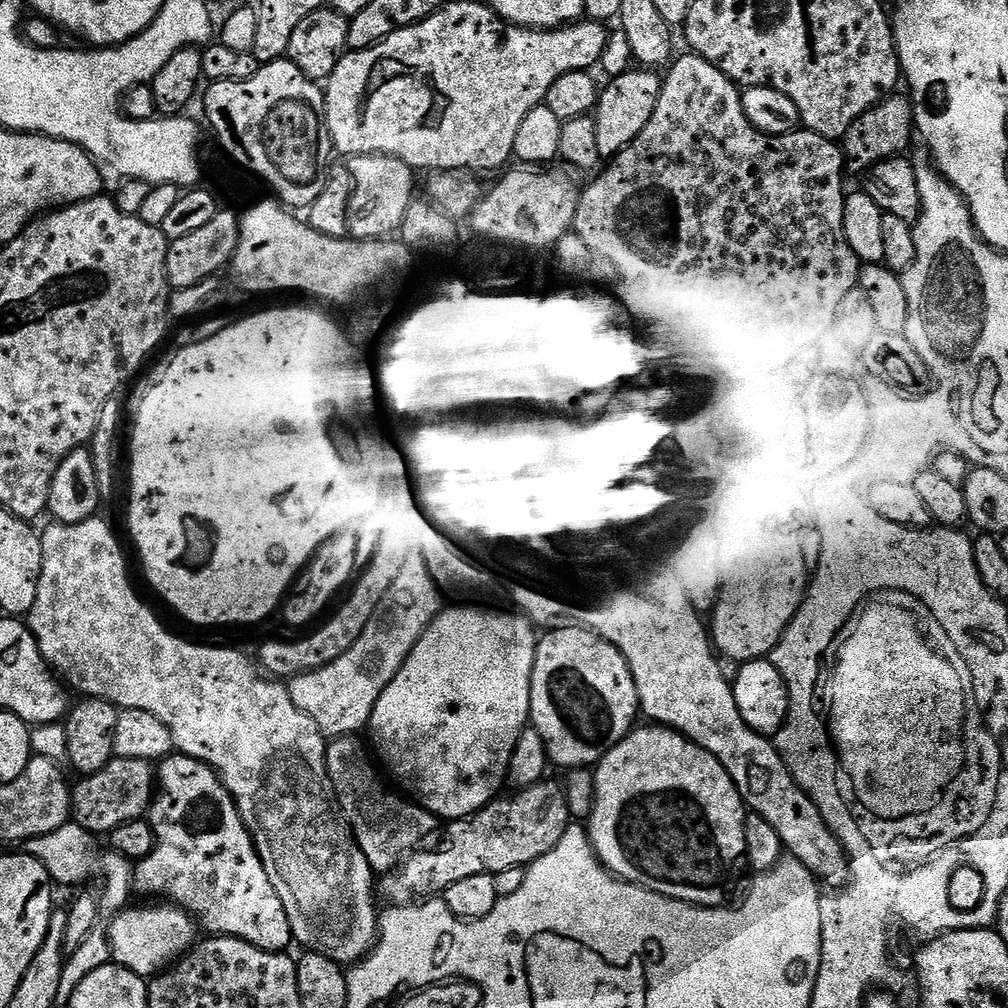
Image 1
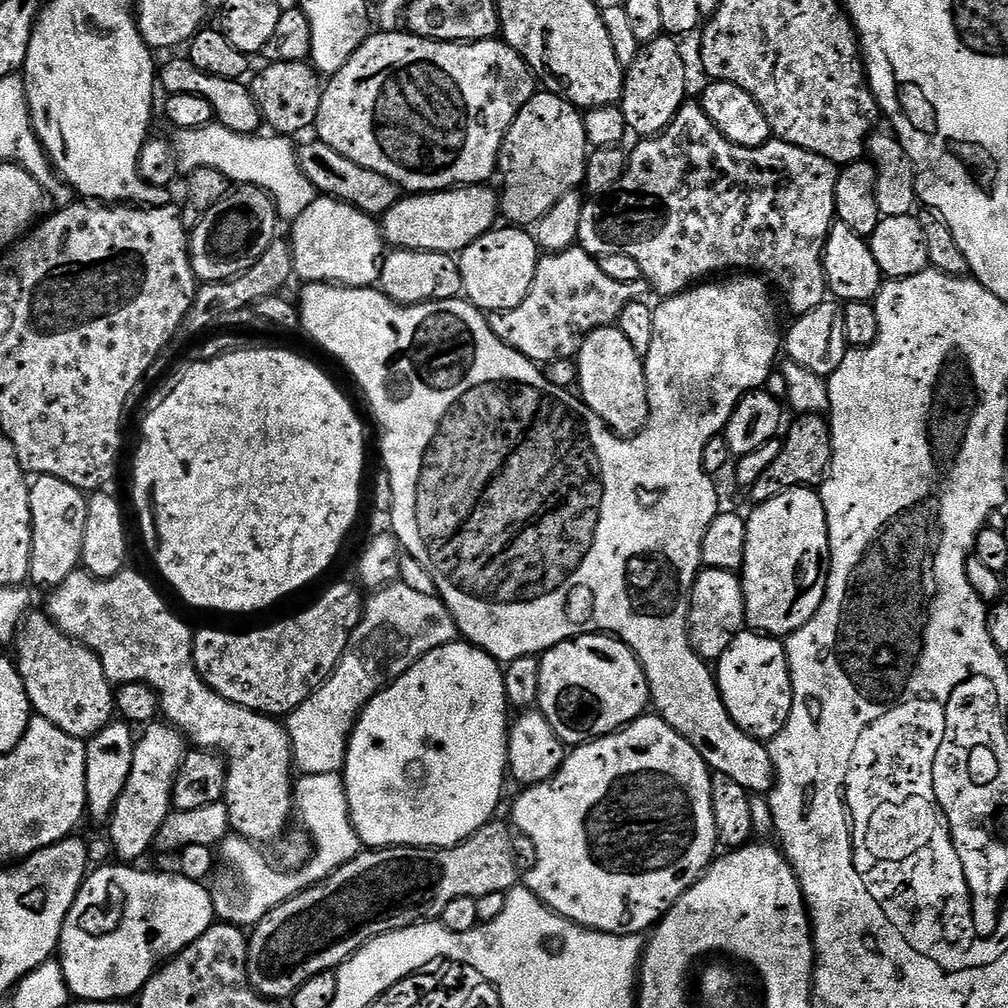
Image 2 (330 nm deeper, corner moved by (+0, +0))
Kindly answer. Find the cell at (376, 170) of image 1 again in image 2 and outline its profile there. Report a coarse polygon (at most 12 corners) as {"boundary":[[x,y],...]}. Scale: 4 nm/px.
{"boundary":[[320,196],[291,221],[304,284],[371,288],[386,241],[373,217]]}

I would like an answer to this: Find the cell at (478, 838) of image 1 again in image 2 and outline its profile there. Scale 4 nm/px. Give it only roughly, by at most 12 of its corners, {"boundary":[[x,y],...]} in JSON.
{"boundary":[[517,837],[362,850],[270,909],[248,980],[287,1001],[368,941],[517,887]]}

